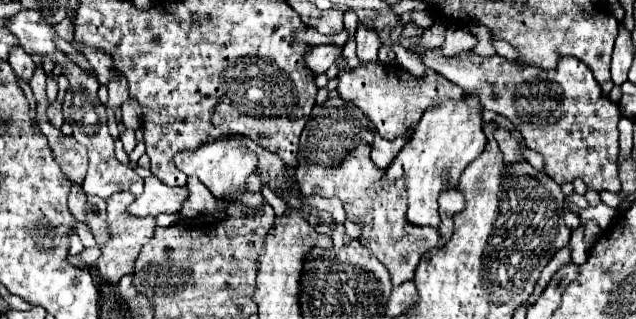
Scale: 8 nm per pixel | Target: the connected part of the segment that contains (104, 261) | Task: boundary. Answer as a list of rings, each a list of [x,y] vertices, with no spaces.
[[[116,192],[112,194],[106,204],[110,204],[108,212],[106,212],[106,224],[108,224],[108,232],[110,238],[106,244],[100,246],[102,256],[96,260],[96,272],[98,276],[108,282],[108,284],[118,284],[118,280],[126,274],[132,274],[134,270],[134,260],[140,254],[140,248],[148,242],[148,238],[152,238],[152,232],[156,228],[154,218],[138,218],[138,216],[128,216],[126,214],[126,206],[134,200],[134,196],[126,194],[126,192]]]

